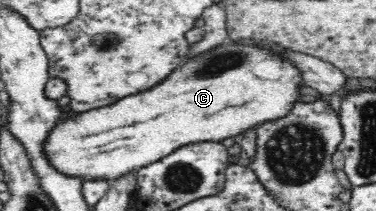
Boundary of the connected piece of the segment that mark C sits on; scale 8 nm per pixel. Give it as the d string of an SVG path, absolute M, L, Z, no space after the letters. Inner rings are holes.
M227 41L183 60L166 80L146 92L130 94L110 106L92 108L56 124L44 142L44 152L50 164L64 176L80 180L102 178L110 182L157 163L179 148L200 143L198 140L219 142L222 138L232 138L250 128L258 128L264 122L284 119L302 101L304 88L304 72L296 60L288 57L286 49L280 51L262 41Z

